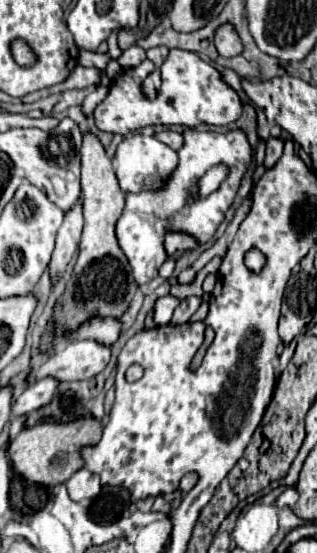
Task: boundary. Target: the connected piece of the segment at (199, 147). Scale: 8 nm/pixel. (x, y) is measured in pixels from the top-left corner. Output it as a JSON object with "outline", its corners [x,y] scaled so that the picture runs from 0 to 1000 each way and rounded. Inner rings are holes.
{"outline":[[[587,235],[580,239],[580,264],[562,271],[562,304],[549,307],[543,322],[517,333],[505,347],[435,347],[397,351],[397,376],[366,405],[372,441],[391,452],[423,506],[435,514],[461,514],[498,499],[498,485],[524,470],[517,456],[517,420],[574,416],[631,438],[650,441],[694,401],[707,398],[713,380],[732,373],[744,344],[757,336],[757,322],[789,297],[789,260],[757,235],[732,235],[713,242],[694,239],[631,239],[631,235]],[[681,297],[713,297],[726,304],[726,318],[700,329],[700,336],[669,347],[656,358],[618,358],[618,325]]]}

